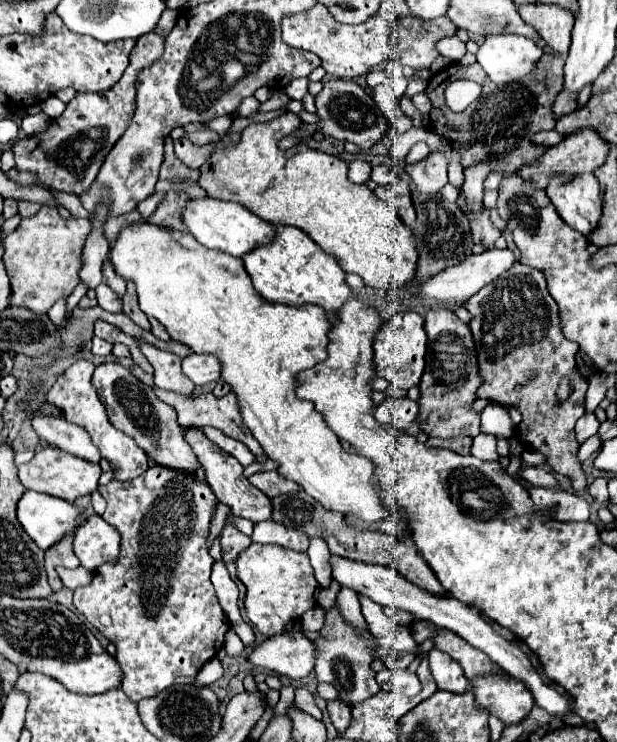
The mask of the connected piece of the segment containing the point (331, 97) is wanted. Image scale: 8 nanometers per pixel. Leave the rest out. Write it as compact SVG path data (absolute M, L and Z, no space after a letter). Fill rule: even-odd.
M349 79L327 81L315 101L317 101L317 115L321 117L321 123L319 125L303 123L301 129L293 137L287 137L285 141L281 141L281 149L287 149L289 145L293 145L293 141L303 141L305 137L313 135L315 131L321 131L321 133L331 135L341 141L351 141L351 143L367 149L367 147L375 145L389 131L389 121L387 121L385 113L375 105L371 95L367 95L365 89L355 81L349 81Z

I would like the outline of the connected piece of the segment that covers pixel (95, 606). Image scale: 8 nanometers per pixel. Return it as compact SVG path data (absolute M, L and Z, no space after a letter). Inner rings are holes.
M165 465L149 467L143 475L131 481L111 481L107 485L99 485L99 493L107 501L103 519L121 533L121 553L117 565L97 569L93 581L75 591L73 605L105 639L117 647L115 659L123 673L121 689L137 703L145 697L155 697L171 685L193 683L199 669L221 649L223 637L231 629L231 623L209 581L215 559L209 555L207 539L217 497L195 473L169 469ZM143 569L147 569L147 611L141 587Z

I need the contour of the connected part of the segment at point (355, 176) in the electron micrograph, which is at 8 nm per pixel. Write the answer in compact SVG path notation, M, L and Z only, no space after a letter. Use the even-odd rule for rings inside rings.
M353 159L349 161L349 181L353 183L365 183L369 179L371 165L363 159Z

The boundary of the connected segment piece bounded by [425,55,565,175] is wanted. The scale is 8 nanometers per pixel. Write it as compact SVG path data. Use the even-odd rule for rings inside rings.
M543 55L529 75L509 85L493 85L493 81L489 81L487 73L477 63L469 67L457 65L457 73L453 73L445 81L439 81L439 77L431 77L425 87L425 93L431 99L433 109L439 109L439 117L429 119L425 129L445 137L461 153L463 167L473 167L485 161L491 167L491 171L497 171L501 175L521 171L523 167L533 167L537 165L539 157L547 151L545 145L533 141L535 133L551 131L555 127L553 103L563 87L563 63L563 55ZM451 79L471 79L483 87L471 121L461 119L463 113L453 115L445 109L443 91Z

